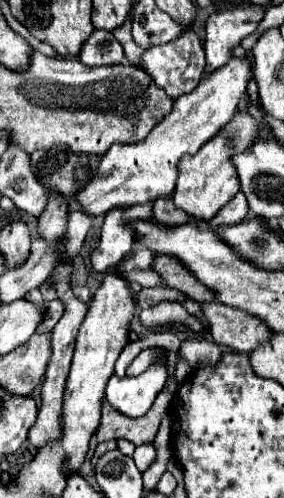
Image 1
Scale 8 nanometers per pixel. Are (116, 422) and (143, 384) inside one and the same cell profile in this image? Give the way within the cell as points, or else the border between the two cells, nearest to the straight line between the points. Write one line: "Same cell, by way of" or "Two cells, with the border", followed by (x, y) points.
Two cells, with the border (105, 399), (124, 416), (128, 416), (128, 418), (141, 418), (141, 416), (149, 412), (159, 392), (166, 387)

